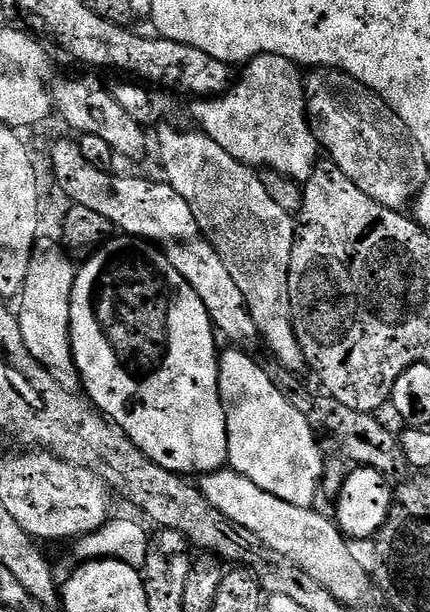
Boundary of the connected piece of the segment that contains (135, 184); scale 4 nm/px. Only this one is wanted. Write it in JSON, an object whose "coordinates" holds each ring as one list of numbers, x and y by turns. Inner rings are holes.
{"coordinates":[[79,141,60,142,52,150,52,170,56,173,56,178,60,181,60,190,69,198,68,202,90,208,91,211,98,212,101,216,106,216,112,222,113,227,121,235,142,238,153,246,159,246,168,255,170,264,182,272,186,284,198,292,198,297,202,299,202,304,206,304,206,312,212,318,212,325,216,327,221,335,229,338,229,343,244,344,240,342,257,341,258,333,254,324,254,316,248,311,246,300,234,284,226,264,222,264,222,256,214,252,214,248,208,243,203,232,198,228,198,220,194,220,194,212,190,212,190,204,174,188,168,185,167,181,147,182,144,178,123,178,120,174,112,174,108,170,99,170,86,156,82,156]]}

